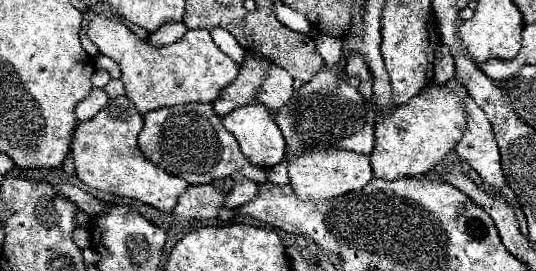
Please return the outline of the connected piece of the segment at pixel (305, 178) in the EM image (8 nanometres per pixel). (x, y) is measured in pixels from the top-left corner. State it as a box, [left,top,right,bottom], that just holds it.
[288,146,372,202]

